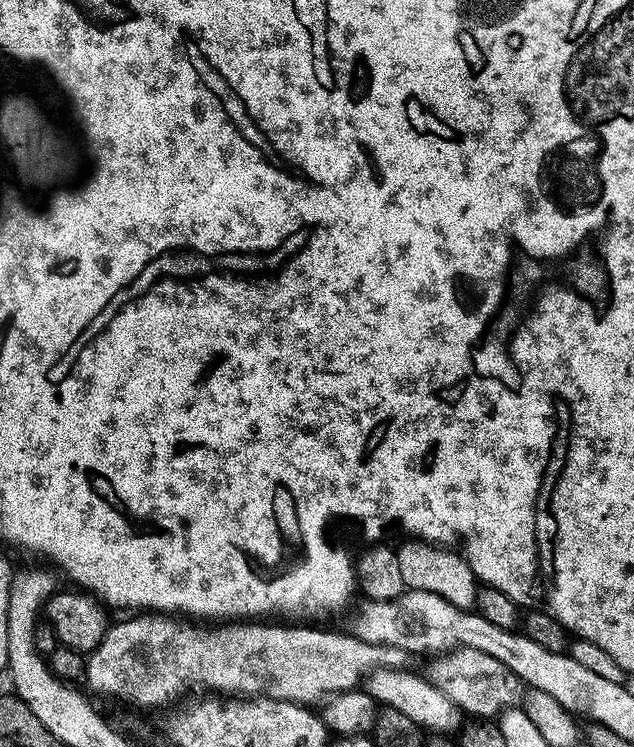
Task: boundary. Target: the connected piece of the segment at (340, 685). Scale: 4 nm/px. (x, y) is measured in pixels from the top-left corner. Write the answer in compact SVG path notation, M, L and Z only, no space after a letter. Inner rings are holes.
M139 613L134 618L130 618L128 620L124 620L118 624L113 623L109 625L109 628L105 632L103 636L102 642L99 644L98 647L92 653L89 653L87 660L85 661L85 683L89 684L89 686L96 692L100 694L110 694L116 698L122 698L124 700L128 700L142 708L164 708L167 709L169 706L175 705L177 701L181 699L179 698L180 695L183 694L184 691L187 690L191 684L201 684L202 687L208 688L204 690L211 690L213 693L216 694L235 694L237 697L240 698L251 698L254 696L269 696L270 698L274 698L275 700L289 700L290 702L294 702L295 704L302 704L305 706L316 706L319 705L321 702L327 701L329 698L336 696L340 692L350 692L353 691L367 677L369 674L376 671L378 668L399 668L401 670L407 669L409 667L408 660L410 660L409 653L403 652L402 650L398 650L397 648L391 648L390 646L382 646L381 644L371 644L370 642L362 642L358 639L357 636L353 636L349 634L347 631L344 632L327 632L324 628L283 628L283 623L280 622L224 622L221 623L219 626L204 626L208 628L199 628L199 623L196 622L189 622L187 619L184 618L173 618L171 615L168 614L147 614L147 613Z

